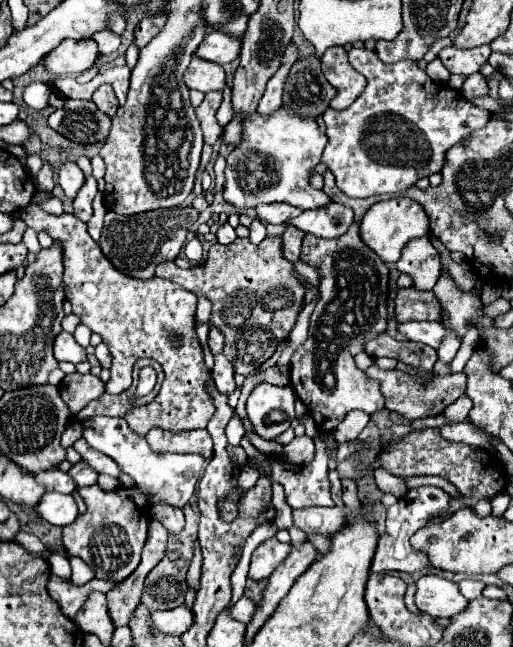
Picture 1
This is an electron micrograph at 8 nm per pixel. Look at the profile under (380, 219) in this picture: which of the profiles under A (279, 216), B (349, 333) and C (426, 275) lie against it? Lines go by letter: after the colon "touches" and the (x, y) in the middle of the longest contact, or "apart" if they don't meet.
A: apart
B: touches (369, 247)
C: touches (406, 243)

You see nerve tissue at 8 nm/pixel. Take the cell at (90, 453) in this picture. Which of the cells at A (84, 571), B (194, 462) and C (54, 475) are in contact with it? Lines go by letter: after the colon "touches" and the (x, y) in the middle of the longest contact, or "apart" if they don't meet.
A: apart
B: touches (102, 453)
C: apart

